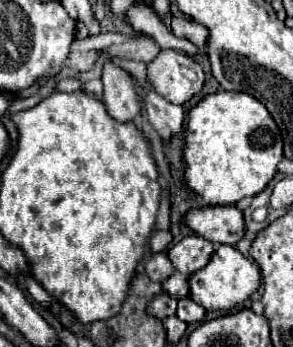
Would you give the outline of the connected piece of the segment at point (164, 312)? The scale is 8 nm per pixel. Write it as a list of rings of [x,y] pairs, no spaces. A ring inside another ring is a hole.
[[[161,292],[161,294],[153,296],[153,300],[149,302],[147,314],[153,316],[153,318],[159,318],[159,320],[169,318],[169,316],[175,316],[175,312],[177,312],[177,302],[179,302],[177,298],[169,296],[167,292]]]

